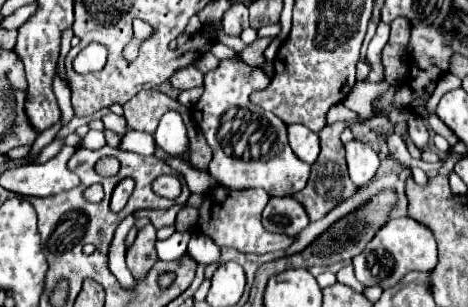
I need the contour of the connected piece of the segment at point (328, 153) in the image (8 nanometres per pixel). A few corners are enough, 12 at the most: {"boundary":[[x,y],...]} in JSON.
{"boundary":[[361,116],[327,124],[321,154],[299,200],[309,220],[321,220],[357,186],[347,174],[341,132]]}

